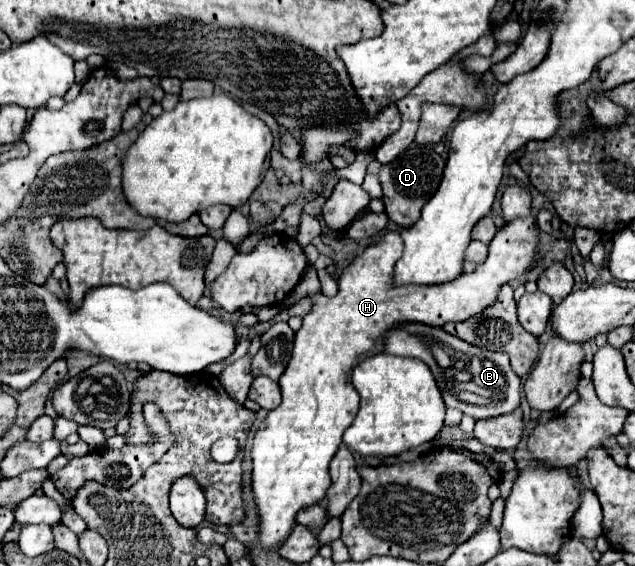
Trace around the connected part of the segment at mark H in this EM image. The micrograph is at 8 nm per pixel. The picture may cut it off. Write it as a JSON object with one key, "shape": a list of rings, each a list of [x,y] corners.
{"shape":[[[529,204],[529,216],[506,218],[506,225],[503,230],[495,234],[495,238],[489,244],[487,260],[473,274],[461,274],[457,280],[445,284],[433,284],[433,286],[419,286],[419,284],[393,286],[391,284],[393,266],[403,252],[403,240],[397,230],[385,230],[381,232],[377,244],[369,246],[359,258],[355,258],[355,262],[349,268],[343,270],[339,278],[337,296],[333,298],[327,298],[323,294],[311,296],[313,310],[303,318],[303,326],[295,334],[291,360],[283,376],[279,378],[283,402],[277,408],[273,408],[267,414],[267,418],[261,422],[251,448],[251,460],[253,460],[251,490],[259,514],[257,540],[261,548],[269,550],[275,544],[285,542],[295,526],[297,512],[325,498],[331,486],[329,462],[335,456],[341,444],[341,436],[351,426],[359,408],[359,394],[351,386],[351,370],[363,358],[383,352],[383,334],[387,332],[387,328],[393,328],[393,324],[399,322],[423,322],[429,326],[443,326],[445,322],[467,320],[469,316],[479,314],[481,310],[491,306],[497,298],[499,288],[511,282],[513,278],[519,278],[531,266],[535,246],[539,240],[535,230],[535,218],[531,214],[531,204]]]}

